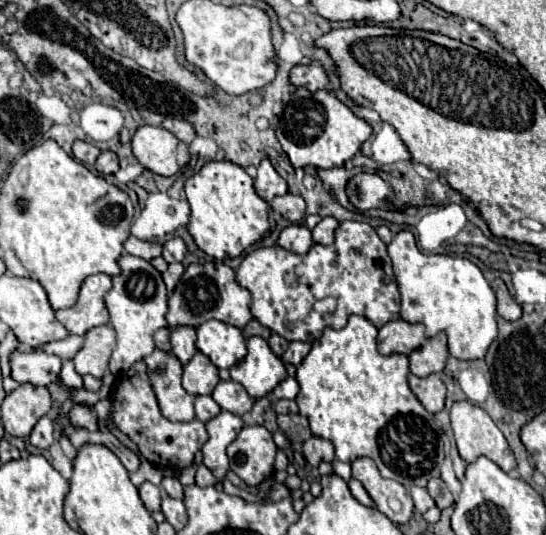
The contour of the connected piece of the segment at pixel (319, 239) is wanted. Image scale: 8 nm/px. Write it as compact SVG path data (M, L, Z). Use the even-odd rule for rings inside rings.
M323 218L315 228L313 228L313 240L317 244L333 244L333 232L339 226L335 218Z

